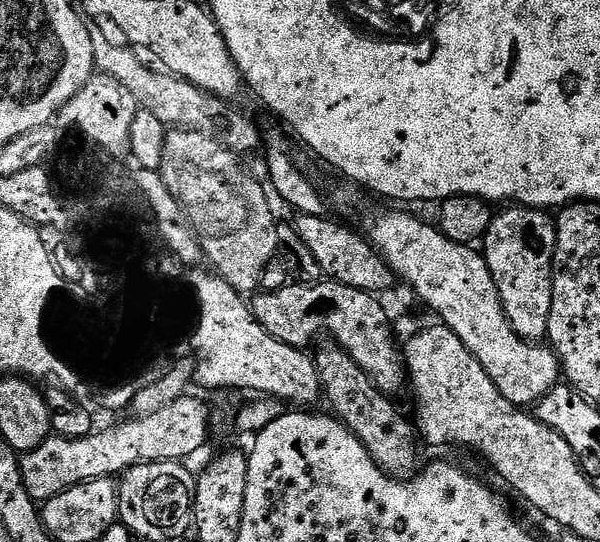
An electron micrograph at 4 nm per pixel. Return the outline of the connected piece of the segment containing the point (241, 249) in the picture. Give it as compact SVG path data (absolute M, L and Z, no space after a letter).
M174 128L164 139L163 160L159 172L181 205L184 215L194 234L202 234L205 259L216 266L217 275L242 296L255 293L266 272L268 264L279 251L279 229L274 222L272 208L263 186L248 172L244 171L241 159L225 148L215 137L210 138L199 129Z

